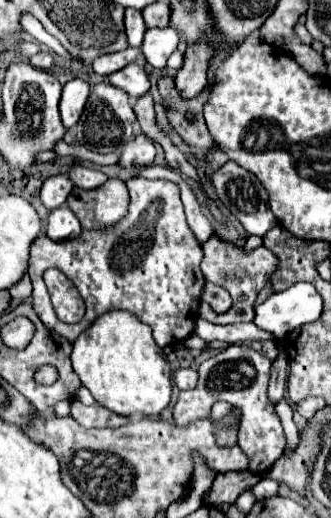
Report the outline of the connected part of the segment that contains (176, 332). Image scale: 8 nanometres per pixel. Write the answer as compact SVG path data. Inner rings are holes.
M137 176L127 180L127 188L131 196L129 210L117 226L83 230L77 238L63 242L39 236L31 246L29 278L33 284L33 310L49 330L69 342L75 342L97 316L109 310L127 310L135 314L137 320L149 324L159 348L183 342L193 334L205 286L205 278L199 270L203 250L185 222L179 186L169 180L147 180ZM47 268L61 270L79 288L87 304L87 312L79 324L65 324L55 316L43 282L43 272Z

